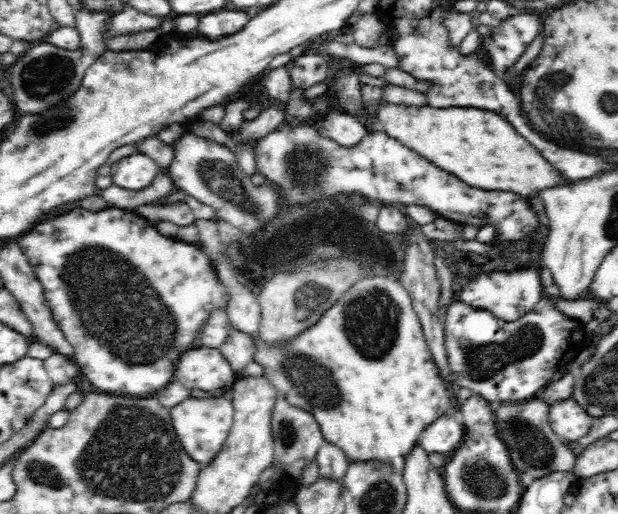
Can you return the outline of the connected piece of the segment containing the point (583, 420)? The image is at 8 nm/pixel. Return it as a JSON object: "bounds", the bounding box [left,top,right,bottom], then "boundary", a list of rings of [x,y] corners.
{"bounds":[548,398,595,442],"boundary":[[[571,398],[550,405],[548,418],[550,427],[562,442],[579,441],[586,437],[595,420]]]}

